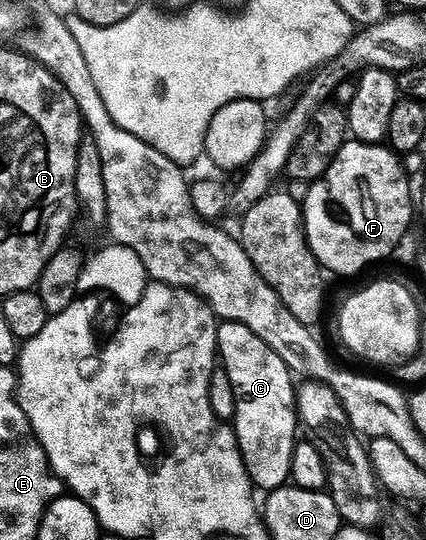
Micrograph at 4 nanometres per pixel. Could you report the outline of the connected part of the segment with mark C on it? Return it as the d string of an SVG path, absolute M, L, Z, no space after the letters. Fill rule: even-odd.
M220 321L215 328L215 349L221 368L229 376L231 385L231 396L235 408L233 419L233 429L235 432L235 444L239 447L245 472L251 477L252 487L261 488L266 492L276 490L279 486L288 485L291 477L291 461L293 460L293 448L297 441L295 426L297 427L297 411L295 409L296 383L293 381L291 369L261 340L261 336L256 336L250 328L245 328L245 324L236 322Z

